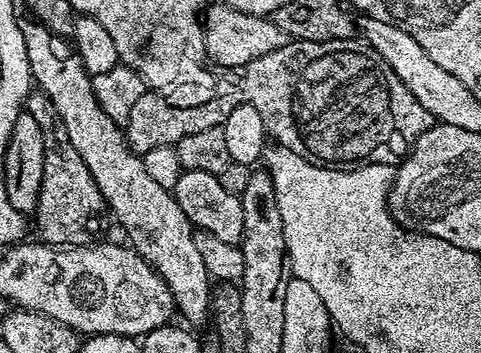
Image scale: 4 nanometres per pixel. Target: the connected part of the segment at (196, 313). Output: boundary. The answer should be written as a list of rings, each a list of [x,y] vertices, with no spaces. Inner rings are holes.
[[[31,18],[21,23],[20,29],[26,42],[26,58],[32,67],[35,87],[54,102],[54,110],[58,110],[58,116],[66,126],[66,134],[70,134],[70,142],[74,142],[78,154],[82,154],[82,162],[86,162],[86,168],[90,170],[102,194],[107,211],[111,215],[113,212],[117,222],[124,227],[124,232],[128,235],[127,243],[131,248],[166,282],[175,311],[184,315],[183,323],[196,330],[203,329],[205,327],[203,324],[206,322],[208,324],[210,320],[214,281],[202,263],[198,246],[194,246],[194,229],[186,214],[182,214],[182,206],[178,206],[175,195],[165,185],[150,178],[150,173],[146,171],[144,165],[143,155],[133,152],[132,147],[128,145],[125,129],[116,124],[110,118],[110,114],[102,110],[102,106],[98,106],[98,98],[94,98],[92,89],[92,77],[82,66],[82,58],[77,54],[75,47],[65,37],[46,30],[46,26]]]

